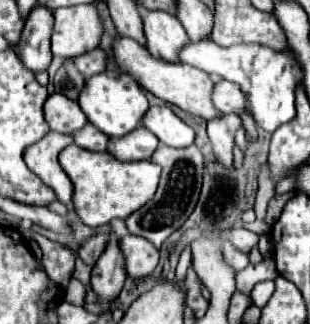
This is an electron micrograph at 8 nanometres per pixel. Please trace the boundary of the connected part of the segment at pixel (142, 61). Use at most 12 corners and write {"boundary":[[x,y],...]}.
{"boundary":[[117,38],[117,64],[157,98],[221,118],[209,74]]}

